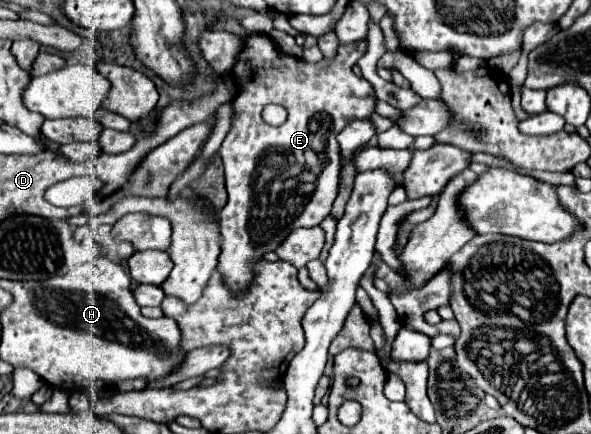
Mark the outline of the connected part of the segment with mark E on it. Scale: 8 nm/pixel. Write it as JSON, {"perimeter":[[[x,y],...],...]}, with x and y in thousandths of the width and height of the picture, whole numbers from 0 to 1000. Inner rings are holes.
{"perimeter":[[[391,41],[374,46],[360,69],[384,69],[415,88],[411,115],[404,120],[401,143],[394,152],[394,175],[404,194],[404,217],[398,230],[398,276],[384,318],[371,341],[377,378],[384,378],[381,424],[387,442],[384,475],[371,488],[374,516],[371,622],[391,668],[411,668],[425,654],[428,641],[421,613],[431,599],[438,599],[448,581],[462,581],[482,553],[492,525],[536,521],[560,488],[563,461],[570,456],[574,438],[574,387],[577,387],[570,309],[597,276],[618,276],[635,258],[635,207],[618,180],[601,175],[594,161],[597,147],[614,129],[618,97],[574,106],[570,129],[557,147],[553,138],[523,147],[516,138],[503,138],[496,129],[472,120],[455,83],[418,74],[415,65],[408,65],[404,51]],[[459,235],[475,240],[486,253],[489,267],[479,290],[455,290],[445,281],[442,253]]]}

